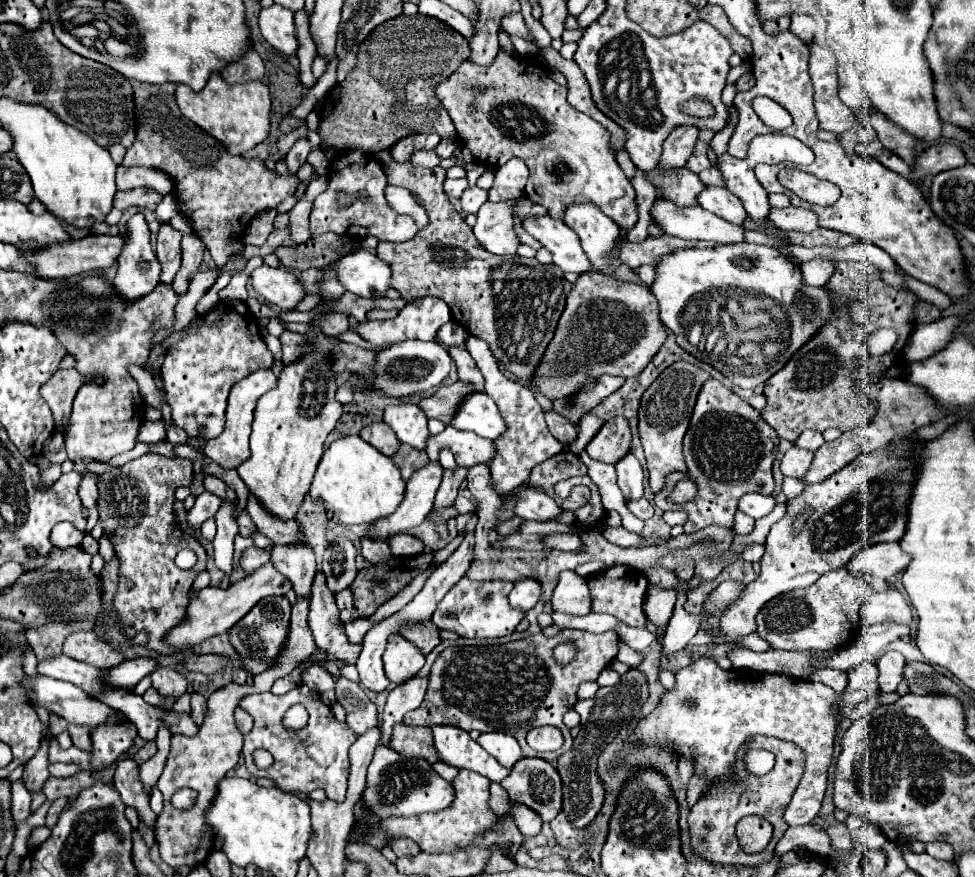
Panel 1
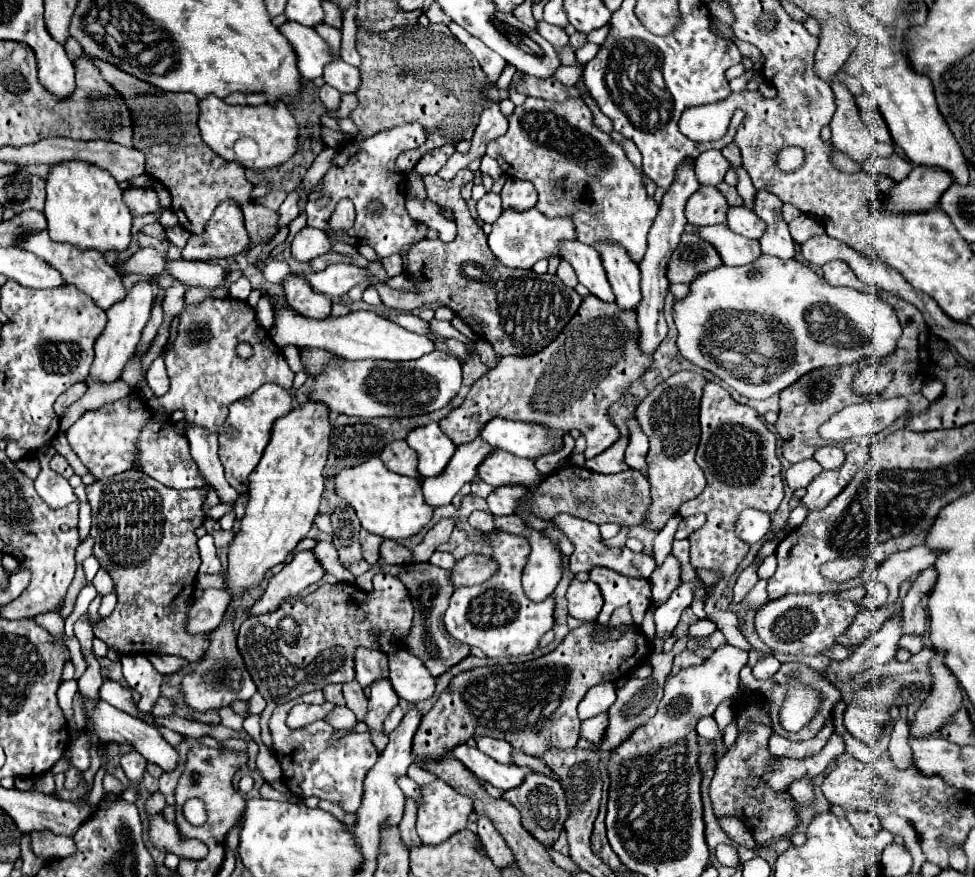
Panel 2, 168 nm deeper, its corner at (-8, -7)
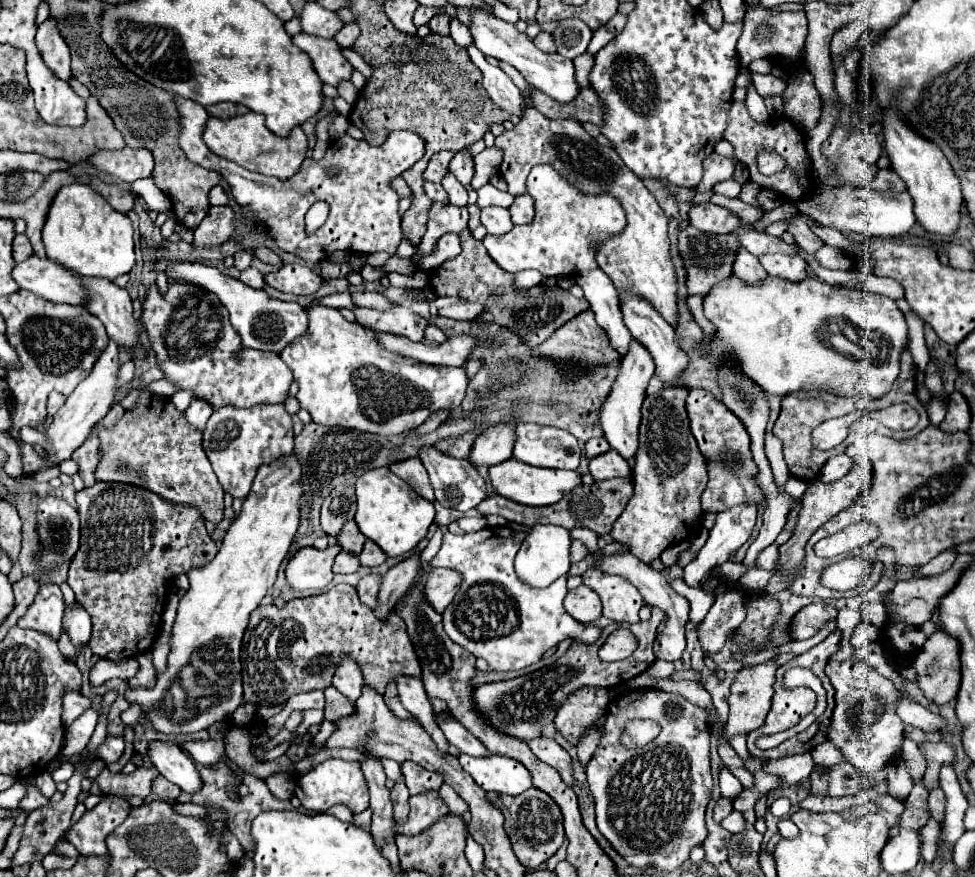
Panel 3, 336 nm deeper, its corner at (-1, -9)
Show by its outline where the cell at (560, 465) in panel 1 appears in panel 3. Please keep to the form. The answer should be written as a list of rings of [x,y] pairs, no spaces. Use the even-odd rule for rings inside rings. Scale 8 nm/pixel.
[[[609,479],[609,481],[601,481],[601,483],[593,483],[591,487],[577,487],[573,489],[573,493],[569,493],[569,497],[563,497],[557,505],[549,505],[549,507],[525,507],[525,505],[517,505],[515,501],[509,501],[501,495],[491,495],[487,497],[477,511],[481,515],[501,515],[507,521],[515,521],[521,525],[545,525],[545,523],[553,523],[553,525],[561,525],[565,529],[575,529],[575,527],[587,527],[593,529],[597,535],[607,535],[615,523],[615,519],[623,513],[627,501],[631,499],[633,493],[633,485],[631,479]]]

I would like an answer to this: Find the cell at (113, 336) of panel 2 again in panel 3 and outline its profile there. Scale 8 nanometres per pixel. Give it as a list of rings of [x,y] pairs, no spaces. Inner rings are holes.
[[[115,341],[109,343],[109,347],[105,349],[105,353],[101,353],[101,357],[97,359],[97,365],[93,367],[91,375],[77,385],[77,389],[67,397],[65,405],[53,415],[53,423],[47,427],[45,437],[49,443],[49,451],[43,449],[43,461],[45,467],[59,467],[63,461],[69,461],[73,451],[87,439],[87,435],[91,433],[91,427],[103,419],[107,415],[107,411],[111,409],[115,391],[117,391],[117,371],[119,371],[119,349],[115,345]]]

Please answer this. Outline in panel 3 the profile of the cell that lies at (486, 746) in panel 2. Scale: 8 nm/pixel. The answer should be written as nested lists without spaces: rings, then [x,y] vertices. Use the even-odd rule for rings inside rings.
[[[455,717],[443,719],[439,723],[439,727],[445,733],[447,741],[453,743],[461,753],[467,753],[467,755],[473,755],[473,757],[485,757],[485,755],[489,755],[485,745],[481,745],[481,741],[477,737],[473,737]]]

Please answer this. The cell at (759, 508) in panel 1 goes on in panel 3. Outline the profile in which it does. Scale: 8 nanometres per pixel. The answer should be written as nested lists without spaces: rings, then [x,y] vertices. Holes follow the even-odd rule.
[[[745,503],[745,505],[735,505],[731,509],[725,509],[723,513],[717,513],[717,523],[715,527],[709,531],[709,539],[707,543],[703,545],[703,549],[699,551],[699,555],[685,567],[685,583],[689,587],[701,587],[709,573],[723,565],[731,553],[735,553],[749,537],[751,537],[751,531],[755,527],[755,519],[757,519],[757,505],[753,503]]]

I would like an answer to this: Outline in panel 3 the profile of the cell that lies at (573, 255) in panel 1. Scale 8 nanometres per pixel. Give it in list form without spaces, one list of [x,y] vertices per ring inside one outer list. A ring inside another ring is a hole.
[[[601,269],[581,273],[577,283],[585,291],[585,299],[591,303],[591,311],[595,313],[597,325],[607,333],[613,349],[621,357],[625,357],[629,353],[633,335],[623,323],[621,301],[619,293],[613,289],[613,283],[609,281],[609,277],[605,277]]]

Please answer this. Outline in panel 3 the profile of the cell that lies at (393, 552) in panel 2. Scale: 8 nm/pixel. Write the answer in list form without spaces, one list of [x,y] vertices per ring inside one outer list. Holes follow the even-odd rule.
[[[367,539],[359,559],[361,559],[361,565],[381,565],[385,561],[385,553],[381,553],[381,549],[377,549],[377,545],[373,545],[373,541]]]

